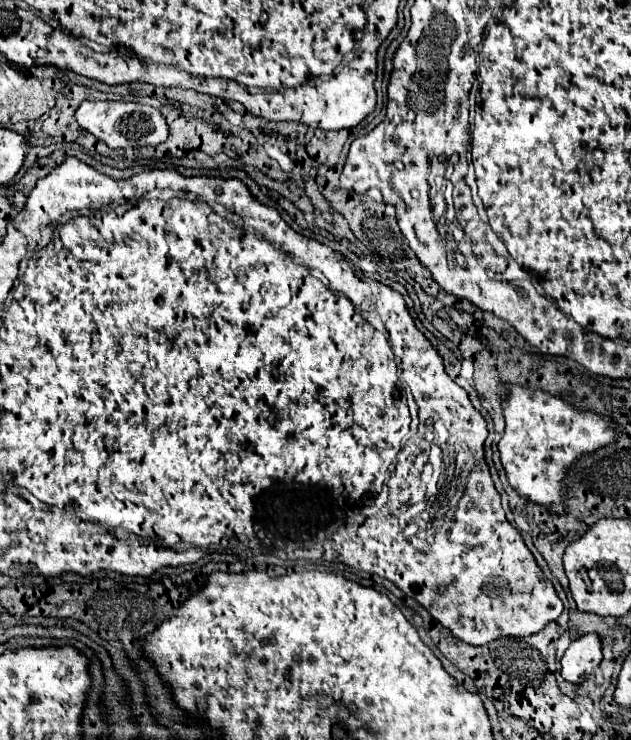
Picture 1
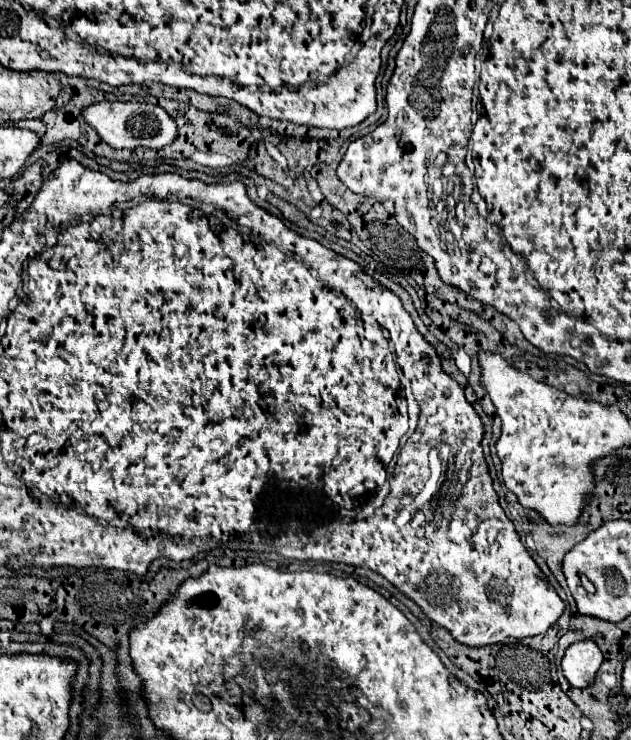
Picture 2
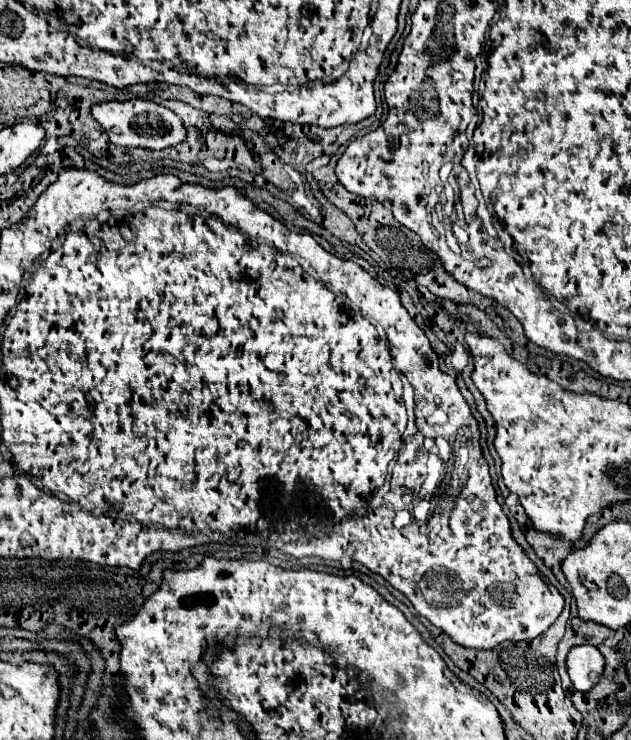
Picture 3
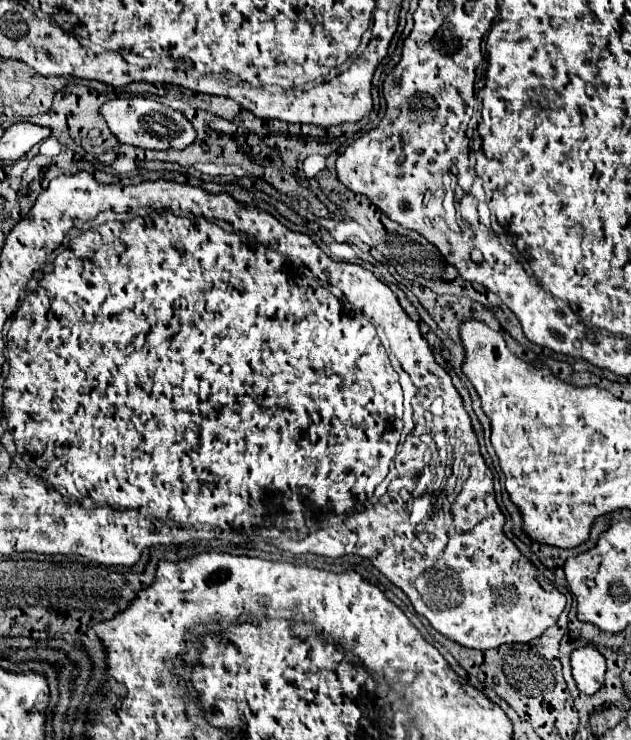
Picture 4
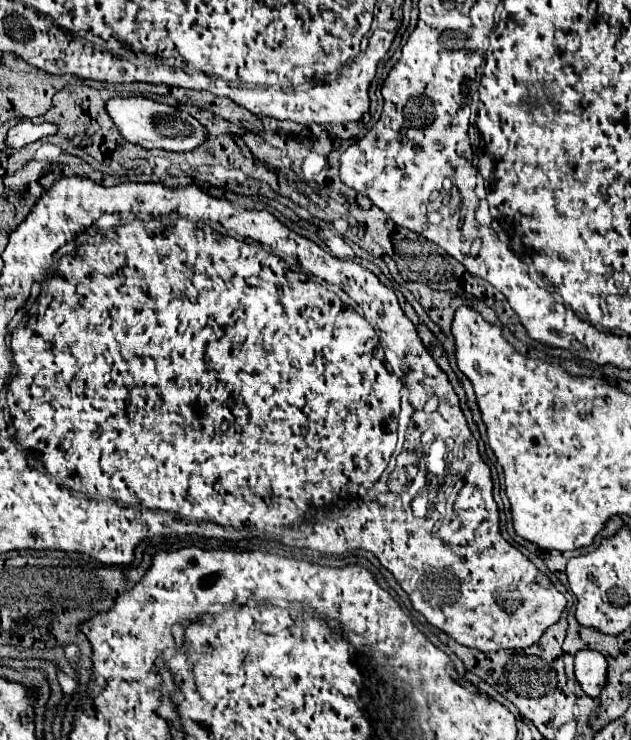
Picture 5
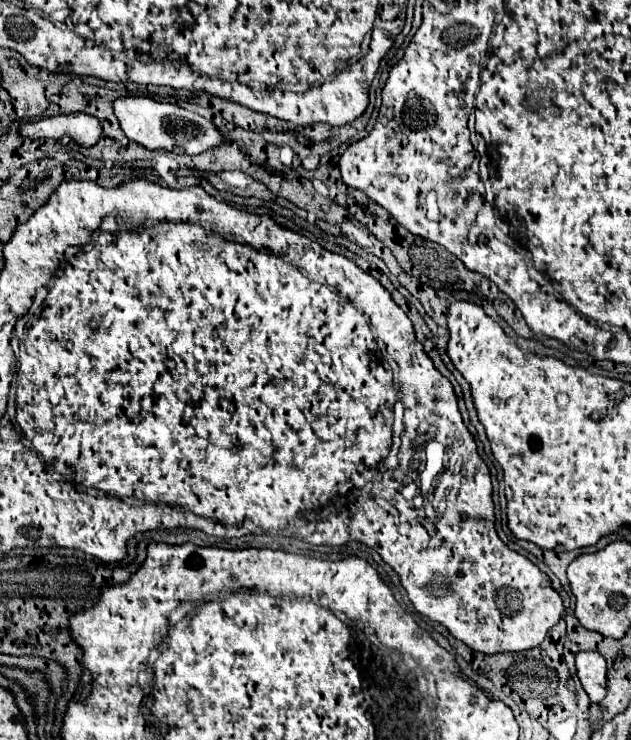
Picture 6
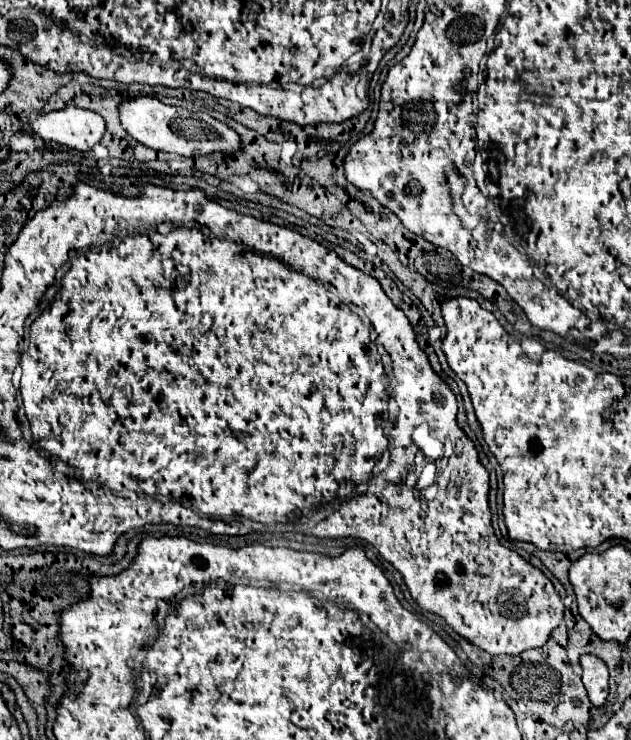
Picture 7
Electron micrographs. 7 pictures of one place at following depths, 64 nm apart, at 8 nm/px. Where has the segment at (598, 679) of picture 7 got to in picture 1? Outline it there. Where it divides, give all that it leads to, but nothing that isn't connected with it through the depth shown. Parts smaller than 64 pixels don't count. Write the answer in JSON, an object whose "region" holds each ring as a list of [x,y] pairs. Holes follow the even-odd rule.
{"region":[[[590,632],[574,640],[562,656],[562,676],[564,680],[576,684],[586,680],[586,676],[600,664],[602,660],[602,642],[600,636]]]}

